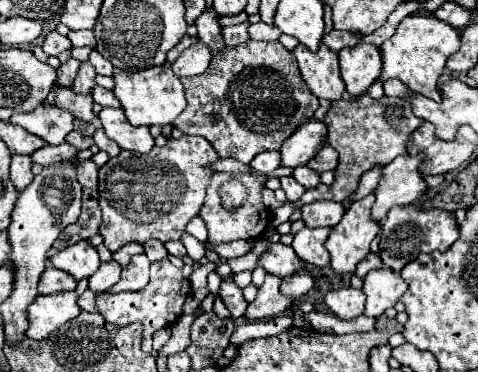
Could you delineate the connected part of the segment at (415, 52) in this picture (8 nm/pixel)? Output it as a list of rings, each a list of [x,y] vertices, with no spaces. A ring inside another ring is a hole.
[[[407,16],[399,22],[395,34],[381,44],[381,58],[383,58],[383,72],[381,80],[399,78],[417,94],[423,94],[435,102],[441,100],[437,80],[443,74],[447,58],[459,48],[459,34],[455,28],[439,22],[435,16]]]

